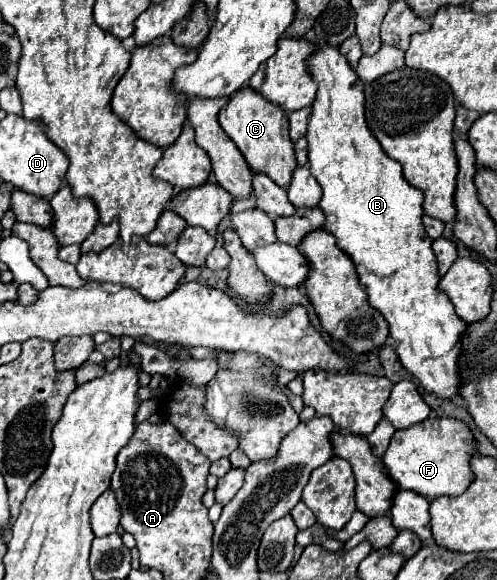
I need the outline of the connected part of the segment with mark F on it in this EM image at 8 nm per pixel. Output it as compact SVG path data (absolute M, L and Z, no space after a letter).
M429 417L417 425L413 425L409 429L401 429L401 431L395 431L395 427L387 419L381 419L377 429L373 433L369 433L365 439L371 445L371 451L377 457L383 457L387 473L399 489L411 489L415 493L421 493L429 501L443 497L443 495L457 497L463 491L467 491L467 487L475 479L475 475L469 467L469 459L477 451L477 441L475 441L471 429L459 419Z

